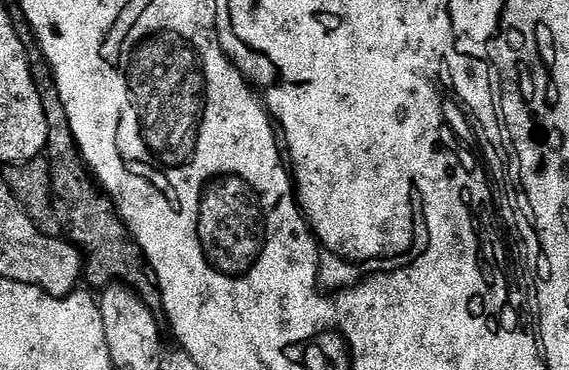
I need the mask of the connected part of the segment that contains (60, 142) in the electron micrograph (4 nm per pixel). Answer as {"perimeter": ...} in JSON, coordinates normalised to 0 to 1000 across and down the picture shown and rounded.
{"perimeter":[[[56,176],[54,203],[65,227],[65,249],[72,259],[79,324],[86,343],[79,424],[90,443],[90,549],[116,651],[135,665],[146,684],[146,751],[155,762],[151,770],[174,773],[172,778],[204,768],[228,773],[262,835],[278,841],[286,824],[286,805],[271,749],[255,716],[250,676],[225,632],[223,611],[209,589],[202,549],[163,489],[162,473],[139,424],[137,405],[132,403],[132,373],[118,343],[114,292],[107,281],[107,259],[100,249],[88,178]]]}

